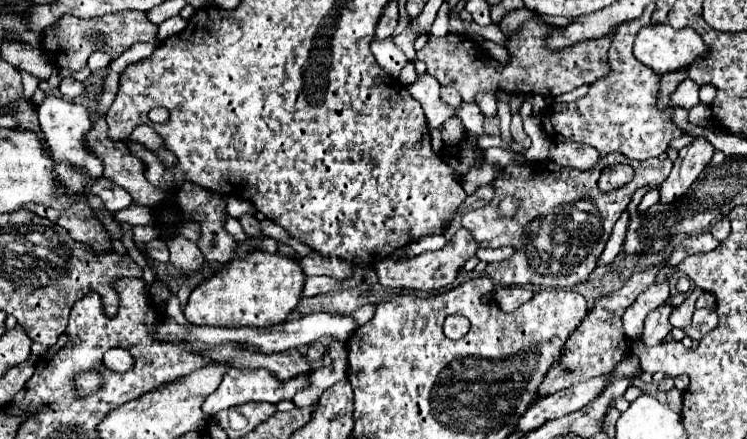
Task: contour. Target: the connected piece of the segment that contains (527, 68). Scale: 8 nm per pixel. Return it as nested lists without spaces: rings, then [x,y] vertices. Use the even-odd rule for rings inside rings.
[[[533,15],[521,25],[517,33],[507,39],[509,61],[505,65],[477,47],[477,41],[457,33],[447,33],[445,37],[435,37],[429,33],[429,41],[421,51],[417,51],[417,59],[427,65],[427,73],[433,75],[441,85],[451,85],[457,89],[465,103],[475,103],[475,97],[481,91],[505,91],[521,95],[539,93],[543,97],[557,97],[561,93],[573,91],[583,83],[591,85],[607,73],[607,49],[613,41],[613,31],[601,39],[579,41],[565,49],[551,51],[547,49],[547,39],[555,29],[555,25],[537,21],[537,15]]]

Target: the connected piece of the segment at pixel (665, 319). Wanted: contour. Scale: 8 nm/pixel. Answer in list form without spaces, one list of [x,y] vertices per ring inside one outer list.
[[[663,303],[653,313],[649,313],[649,317],[645,319],[643,333],[641,333],[641,343],[645,347],[659,345],[667,337],[667,333],[671,331],[671,323],[669,323],[671,311],[673,311],[673,307],[669,307],[669,305]]]

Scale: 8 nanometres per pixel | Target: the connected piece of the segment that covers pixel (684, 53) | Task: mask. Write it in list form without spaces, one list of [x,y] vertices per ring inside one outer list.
[[[657,23],[657,25],[647,25],[641,27],[641,31],[635,37],[635,47],[633,53],[635,57],[649,65],[653,71],[657,71],[659,75],[675,71],[679,67],[689,67],[697,57],[701,57],[705,53],[705,43],[701,41],[701,37],[697,37],[697,33],[691,27],[685,29],[673,29],[669,23]]]

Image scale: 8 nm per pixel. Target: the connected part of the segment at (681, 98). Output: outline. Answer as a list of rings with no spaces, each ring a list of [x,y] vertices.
[[[685,79],[671,95],[671,105],[681,105],[691,109],[697,103],[699,103],[699,85],[693,79]]]

